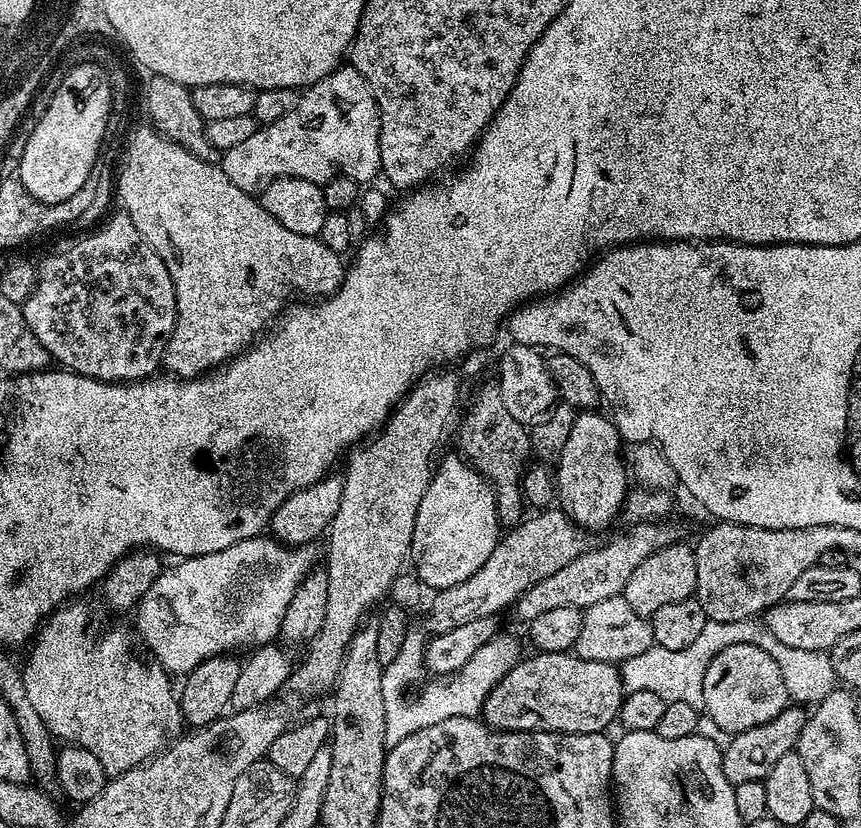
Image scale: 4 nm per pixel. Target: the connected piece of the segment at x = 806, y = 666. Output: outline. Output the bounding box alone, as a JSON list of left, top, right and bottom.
[619,619,837,710]

